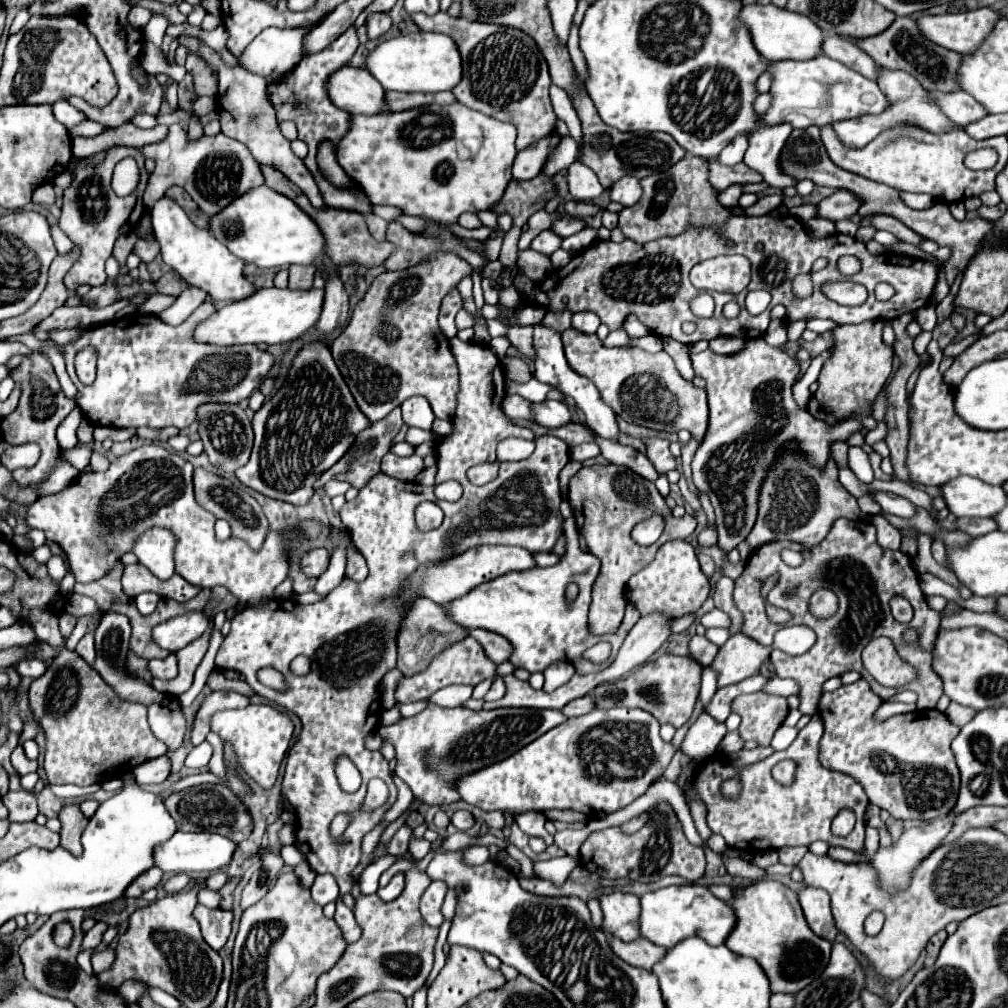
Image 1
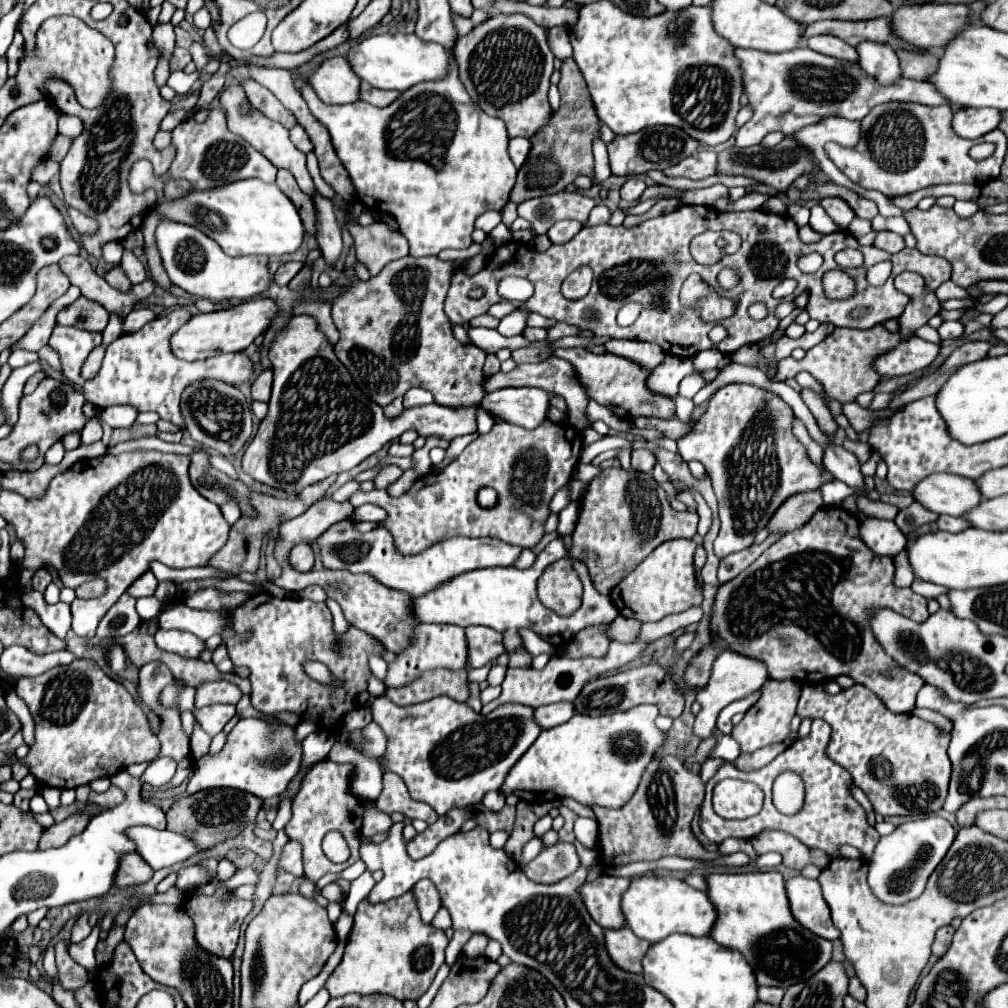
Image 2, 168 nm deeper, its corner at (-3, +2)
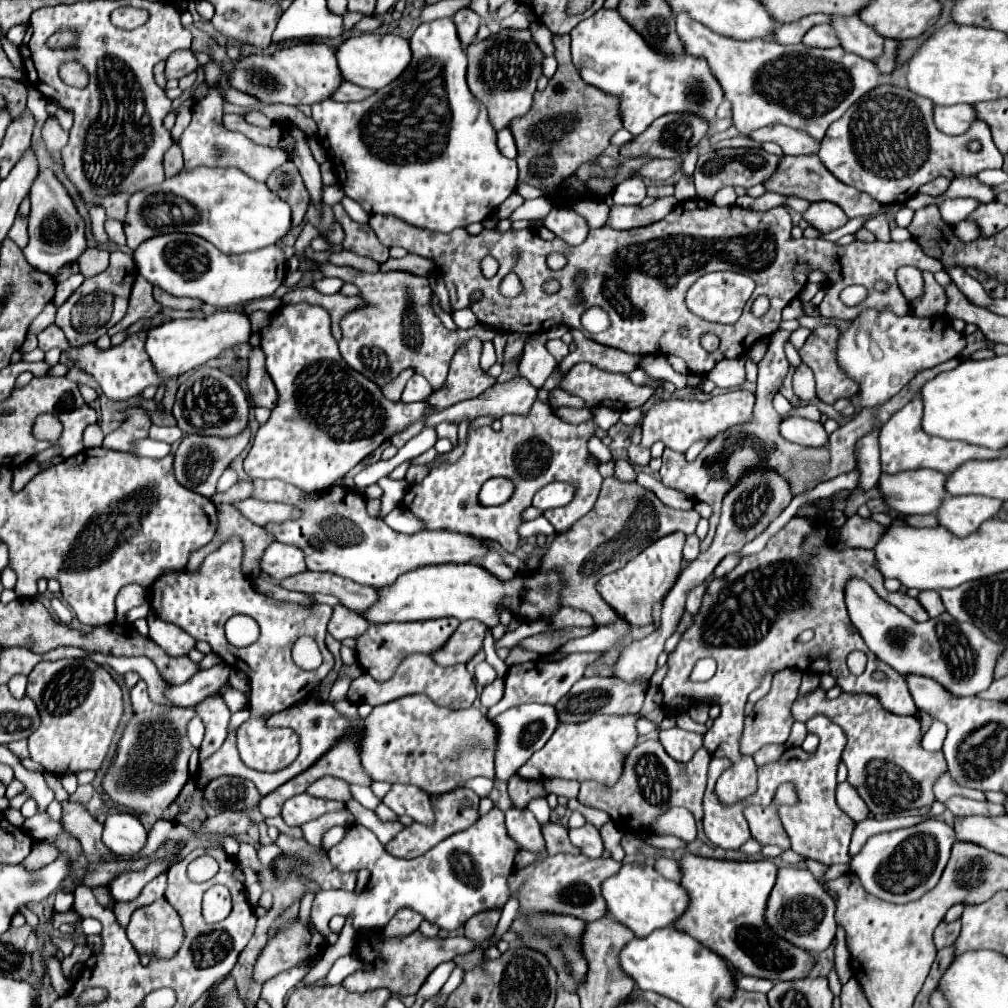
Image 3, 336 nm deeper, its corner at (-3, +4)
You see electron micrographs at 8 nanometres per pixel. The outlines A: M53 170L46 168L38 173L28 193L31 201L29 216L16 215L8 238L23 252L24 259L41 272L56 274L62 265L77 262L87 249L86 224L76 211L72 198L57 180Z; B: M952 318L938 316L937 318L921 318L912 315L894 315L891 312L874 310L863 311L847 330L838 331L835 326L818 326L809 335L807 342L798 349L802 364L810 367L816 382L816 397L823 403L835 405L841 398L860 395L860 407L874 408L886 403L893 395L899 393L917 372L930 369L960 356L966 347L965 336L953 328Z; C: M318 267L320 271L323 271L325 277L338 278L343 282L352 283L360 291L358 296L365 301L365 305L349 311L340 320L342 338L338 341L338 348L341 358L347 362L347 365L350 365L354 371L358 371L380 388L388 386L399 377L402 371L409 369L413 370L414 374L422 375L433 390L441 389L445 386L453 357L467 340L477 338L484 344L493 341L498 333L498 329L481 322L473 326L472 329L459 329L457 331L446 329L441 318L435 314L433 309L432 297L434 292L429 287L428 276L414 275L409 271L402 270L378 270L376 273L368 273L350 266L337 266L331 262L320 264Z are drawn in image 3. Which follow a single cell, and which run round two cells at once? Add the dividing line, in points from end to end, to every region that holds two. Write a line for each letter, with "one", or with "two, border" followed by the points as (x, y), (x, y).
A: two, border (28, 217), (27, 241), (22, 250)
B: two, border (840, 332), (836, 348), (836, 362), (856, 382), (858, 392)
C: one

